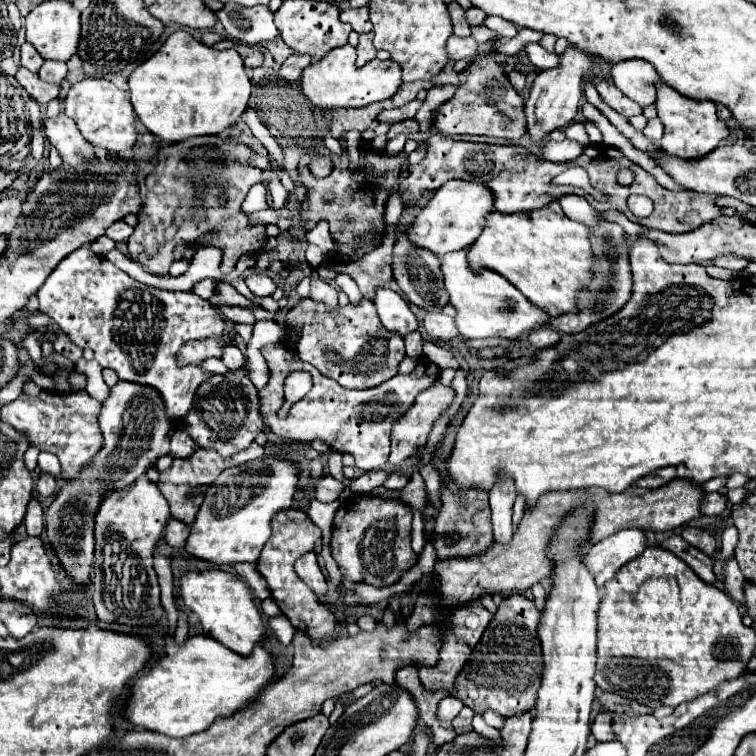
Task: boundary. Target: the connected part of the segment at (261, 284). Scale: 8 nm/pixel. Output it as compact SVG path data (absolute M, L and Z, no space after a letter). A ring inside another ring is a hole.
M266 274L250 276L250 278L246 278L246 284L248 284L248 288L252 290L254 296L272 296L274 290L276 290L274 280L270 276L266 276Z

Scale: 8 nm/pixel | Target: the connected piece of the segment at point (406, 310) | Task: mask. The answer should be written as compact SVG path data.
M376 288L374 302L378 302L378 316L382 320L382 326L394 334L406 336L414 330L418 330L418 320L414 312L410 310L408 302L388 288Z

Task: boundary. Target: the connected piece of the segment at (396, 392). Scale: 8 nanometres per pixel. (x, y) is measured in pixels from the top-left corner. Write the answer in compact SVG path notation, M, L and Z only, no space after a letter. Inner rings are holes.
M288 342L268 344L260 352L266 358L268 368L272 372L270 382L262 390L258 390L260 412L262 412L264 422L270 426L270 430L284 440L300 440L300 442L324 440L338 452L350 452L356 458L356 466L364 472L380 470L388 462L392 426L412 408L412 402L416 400L416 396L422 390L430 388L440 376L440 368L434 362L430 362L426 356L422 356L410 374L396 374L394 378L382 382L376 388L348 390L340 386L338 382L320 374L312 364L302 362L296 350L292 348L292 344ZM296 370L310 372L314 386L300 402L292 404L288 416L280 420L276 418L276 412L280 410L284 402L284 390L282 390L284 378Z

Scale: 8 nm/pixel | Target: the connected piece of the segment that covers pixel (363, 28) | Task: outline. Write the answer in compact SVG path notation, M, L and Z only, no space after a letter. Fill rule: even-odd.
M352 8L352 10L344 10L340 14L342 22L348 22L352 26L352 30L356 30L358 34L362 32L370 32L372 30L372 22L368 18L368 8Z

